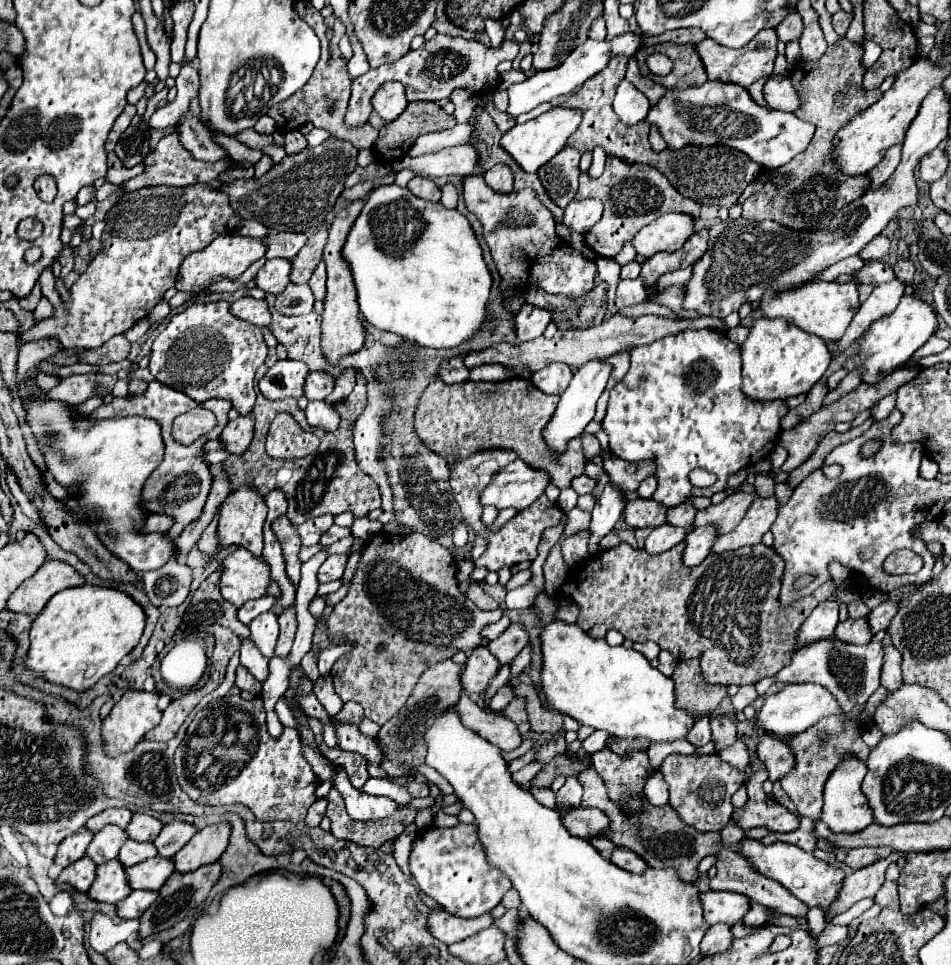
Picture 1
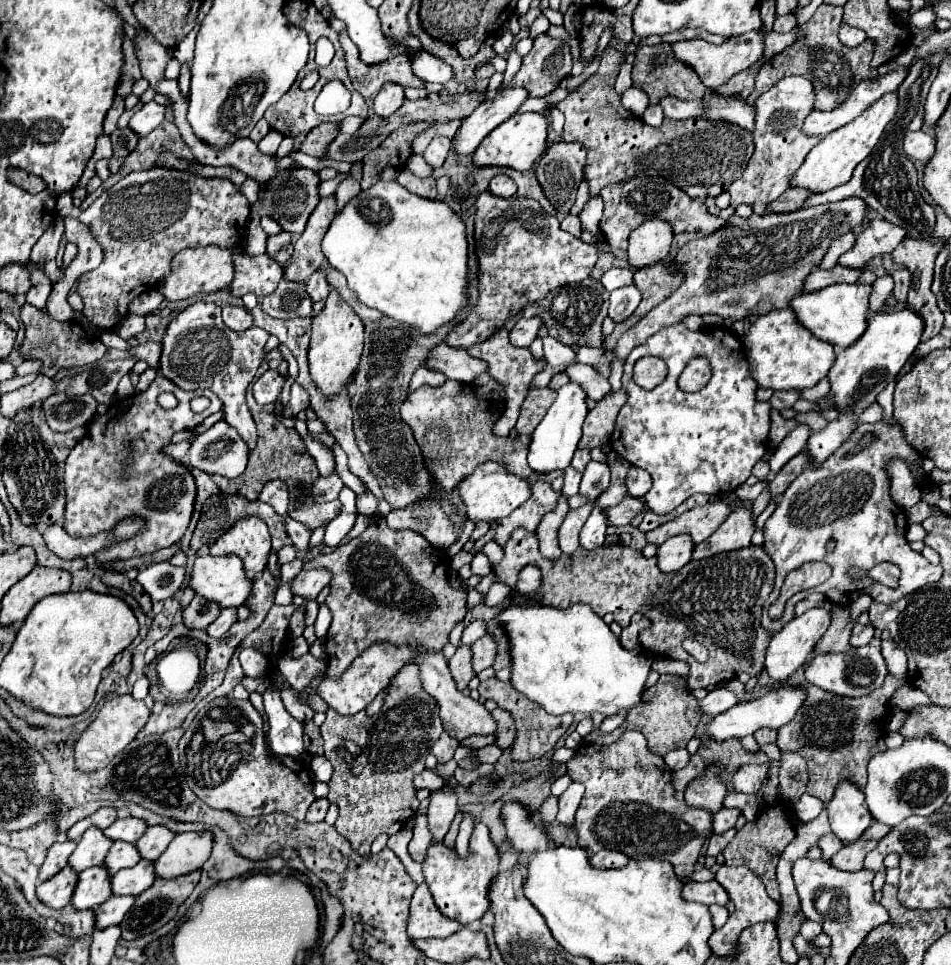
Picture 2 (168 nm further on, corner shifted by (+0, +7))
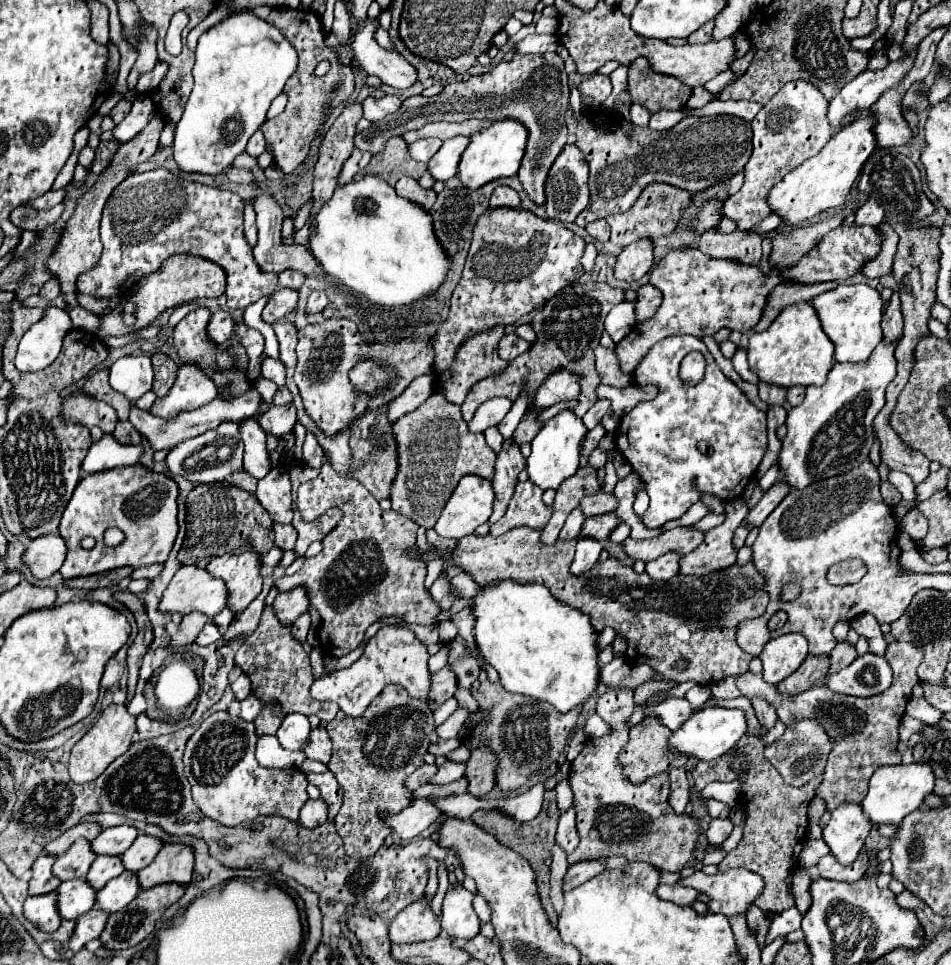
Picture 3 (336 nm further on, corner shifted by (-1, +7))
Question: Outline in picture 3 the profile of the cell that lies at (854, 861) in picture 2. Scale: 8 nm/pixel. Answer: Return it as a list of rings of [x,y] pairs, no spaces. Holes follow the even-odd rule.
[[[864,851],[852,865],[840,865],[836,857],[832,857],[830,853],[818,861],[820,877],[834,879],[834,881],[848,881],[848,883],[858,881],[866,873],[866,869],[868,869],[868,855]]]

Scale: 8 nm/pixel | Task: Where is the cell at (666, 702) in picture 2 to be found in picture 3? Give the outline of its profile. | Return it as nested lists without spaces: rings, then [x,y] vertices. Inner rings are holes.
[[[648,715],[648,717],[644,717],[642,723],[630,727],[630,741],[626,743],[626,747],[620,753],[620,763],[624,767],[624,775],[630,781],[640,783],[640,781],[656,775],[656,773],[686,765],[688,757],[672,757],[672,753],[668,753],[668,737],[672,737],[672,731],[666,725],[662,725],[660,717]]]

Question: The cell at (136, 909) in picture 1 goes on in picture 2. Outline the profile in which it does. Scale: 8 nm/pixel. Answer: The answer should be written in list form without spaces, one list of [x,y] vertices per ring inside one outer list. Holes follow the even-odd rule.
[[[109,897],[103,905],[95,909],[95,929],[107,929],[119,925],[127,909],[133,905],[135,897]]]

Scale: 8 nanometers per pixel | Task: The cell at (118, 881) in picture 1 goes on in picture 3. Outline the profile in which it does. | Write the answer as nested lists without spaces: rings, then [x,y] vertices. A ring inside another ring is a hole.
[[[86,879],[64,881],[58,887],[58,911],[62,919],[78,919],[96,905],[96,889]]]

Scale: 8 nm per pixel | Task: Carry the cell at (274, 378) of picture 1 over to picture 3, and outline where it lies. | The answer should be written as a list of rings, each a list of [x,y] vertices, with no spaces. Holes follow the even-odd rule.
[[[250,389],[248,393],[244,393],[242,397],[232,399],[232,401],[224,401],[224,399],[216,397],[214,401],[210,401],[208,405],[204,405],[204,407],[200,407],[200,409],[180,413],[180,415],[178,415],[176,419],[172,419],[172,421],[164,421],[164,419],[160,419],[160,417],[150,415],[148,411],[142,411],[142,409],[134,407],[134,409],[130,411],[130,423],[132,423],[142,435],[146,435],[146,439],[150,441],[150,447],[152,447],[154,451],[172,449],[174,445],[178,445],[178,443],[182,443],[182,441],[186,441],[186,439],[192,439],[192,437],[196,437],[196,435],[202,435],[202,433],[208,431],[208,429],[216,429],[222,421],[240,421],[240,419],[244,419],[244,417],[256,415],[258,409],[260,409],[260,405],[262,405],[262,401],[264,401],[262,395],[260,395],[256,389]]]

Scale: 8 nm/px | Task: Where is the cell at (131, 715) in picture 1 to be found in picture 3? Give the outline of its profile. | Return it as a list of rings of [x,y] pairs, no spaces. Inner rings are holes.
[[[108,705],[104,709],[104,713],[100,715],[100,719],[90,727],[90,731],[74,745],[72,755],[70,755],[70,777],[76,783],[90,783],[94,781],[98,775],[104,773],[104,769],[118,759],[120,755],[124,755],[128,751],[128,747],[136,741],[136,717],[128,713],[126,705]]]

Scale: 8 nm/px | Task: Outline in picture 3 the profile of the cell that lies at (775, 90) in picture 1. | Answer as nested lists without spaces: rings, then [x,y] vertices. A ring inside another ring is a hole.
[[[806,81],[786,83],[754,117],[754,151],[744,167],[742,189],[724,201],[724,215],[734,219],[740,229],[752,229],[764,221],[772,211],[768,205],[770,189],[794,167],[802,165],[806,159],[820,153],[820,149],[830,141],[832,129],[826,119],[828,101],[824,95]]]

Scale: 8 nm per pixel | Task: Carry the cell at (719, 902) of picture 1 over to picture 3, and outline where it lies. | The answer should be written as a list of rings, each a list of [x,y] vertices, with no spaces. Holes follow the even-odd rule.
[[[680,883],[676,885],[660,885],[656,889],[658,897],[660,899],[666,899],[666,901],[672,901],[676,905],[692,905],[694,901],[698,901],[698,895],[700,891],[698,889],[692,889],[692,887],[684,887]]]

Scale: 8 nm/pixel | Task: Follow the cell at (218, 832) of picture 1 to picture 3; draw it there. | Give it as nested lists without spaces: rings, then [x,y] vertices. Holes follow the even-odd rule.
[[[166,843],[156,859],[138,871],[138,881],[142,889],[150,889],[158,883],[190,883],[192,865],[192,847],[184,843]]]

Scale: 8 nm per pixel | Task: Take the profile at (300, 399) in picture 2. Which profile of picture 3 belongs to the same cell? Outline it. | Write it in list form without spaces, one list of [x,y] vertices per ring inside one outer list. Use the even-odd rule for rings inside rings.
[[[294,403],[284,405],[284,407],[270,407],[260,419],[258,423],[262,425],[262,429],[266,433],[272,433],[276,437],[290,433],[294,423],[296,423],[296,407]]]

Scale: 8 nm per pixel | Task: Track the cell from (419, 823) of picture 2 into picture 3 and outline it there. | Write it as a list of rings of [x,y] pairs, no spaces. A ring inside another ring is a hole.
[[[426,897],[402,909],[390,923],[392,943],[418,943],[438,937],[442,931],[438,915],[432,911]]]

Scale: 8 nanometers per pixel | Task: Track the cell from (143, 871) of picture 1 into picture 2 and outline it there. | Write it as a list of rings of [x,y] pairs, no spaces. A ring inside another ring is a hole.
[[[139,861],[131,869],[121,869],[111,877],[111,891],[113,895],[141,895],[145,889],[151,887],[155,881],[155,873],[151,873],[149,861]]]

